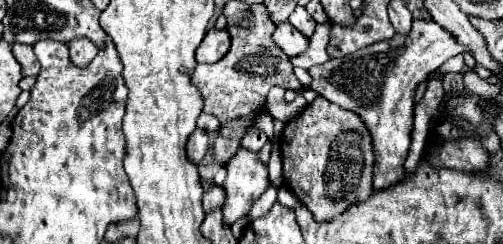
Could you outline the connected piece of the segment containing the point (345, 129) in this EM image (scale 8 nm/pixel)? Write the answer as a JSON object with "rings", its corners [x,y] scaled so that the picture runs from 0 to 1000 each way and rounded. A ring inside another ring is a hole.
{"rings":[[[628,402],[588,484],[573,492],[557,566],[565,746],[584,803],[620,869],[628,910],[676,885],[692,844],[720,836],[740,803],[744,615],[720,484],[696,451]]]}

